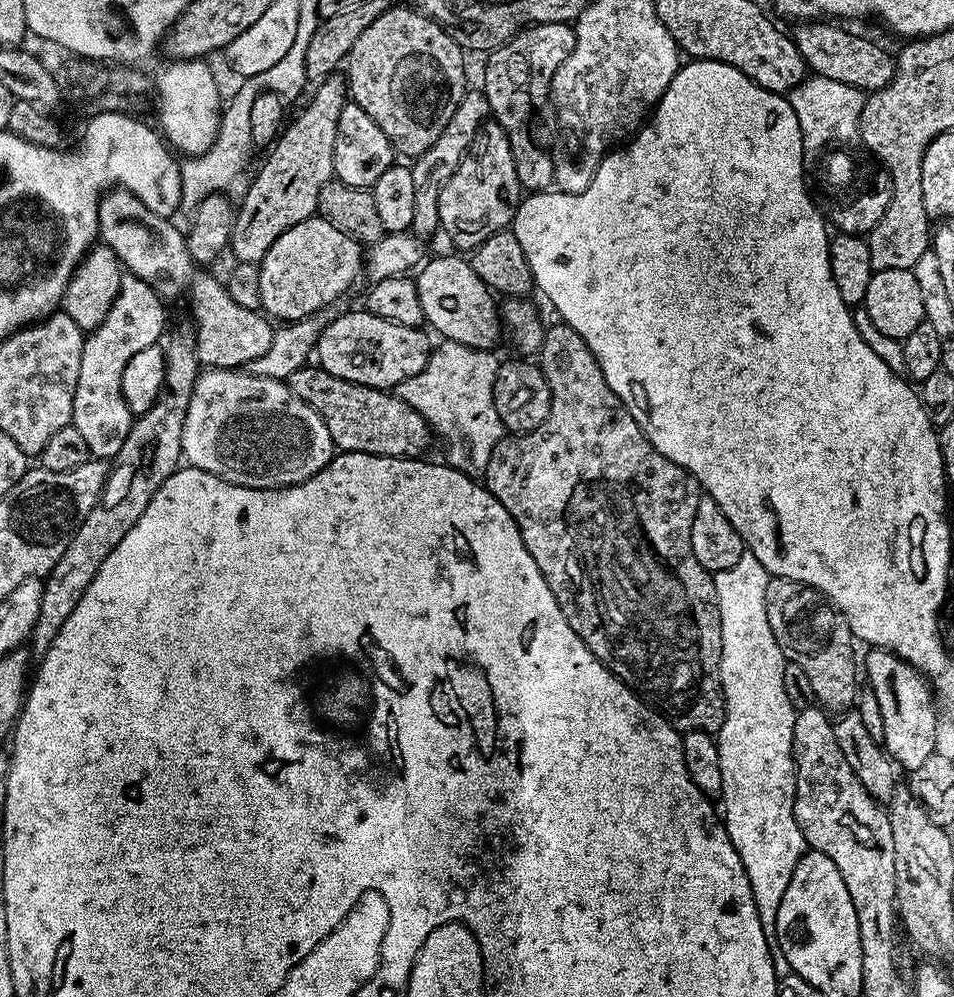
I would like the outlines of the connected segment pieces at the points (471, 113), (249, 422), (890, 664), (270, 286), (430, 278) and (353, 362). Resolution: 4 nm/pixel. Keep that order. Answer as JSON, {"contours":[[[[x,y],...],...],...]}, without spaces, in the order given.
{"contours":[[[[483,90],[465,92],[458,110],[454,110],[454,118],[450,118],[446,130],[442,130],[438,142],[434,142],[434,146],[430,146],[430,150],[426,150],[421,156],[417,156],[411,161],[415,195],[414,218],[410,229],[413,236],[425,238],[424,236],[432,236],[438,232],[440,228],[438,194],[442,194],[442,186],[446,186],[446,182],[450,182],[454,170],[458,170],[462,158],[468,152],[470,142],[474,142],[476,132],[480,129],[481,124],[489,119],[489,116],[486,94]]],[[[208,368],[201,371],[200,377],[194,382],[194,394],[190,394],[190,406],[186,406],[186,422],[182,426],[180,450],[183,459],[191,467],[206,470],[210,474],[222,478],[228,484],[237,484],[247,488],[289,488],[295,484],[301,484],[322,471],[332,461],[334,455],[334,445],[330,438],[330,430],[326,430],[326,422],[322,422],[319,414],[309,404],[302,402],[302,398],[298,398],[298,394],[294,394],[294,390],[290,390],[285,381],[275,380],[269,376],[256,376],[247,370],[235,368]]],[[[869,647],[862,656],[862,676],[867,687],[872,688],[882,710],[884,751],[900,765],[905,773],[911,774],[930,758],[935,750],[937,708],[933,690],[925,673],[912,664],[906,663],[885,648]]],[[[320,215],[312,216],[306,222],[298,222],[298,226],[286,230],[286,234],[282,234],[282,238],[278,238],[274,246],[270,246],[266,258],[259,263],[262,290],[260,307],[269,317],[277,321],[280,319],[280,322],[291,322],[311,316],[313,312],[319,312],[325,306],[335,305],[335,300],[356,279],[361,279],[365,259],[362,245],[353,236],[347,236],[345,232],[338,230],[338,226],[326,222]]],[[[452,255],[456,256],[434,257],[428,265],[425,263],[419,269],[420,276],[415,277],[418,302],[422,302],[427,327],[441,332],[444,340],[453,340],[471,348],[495,349],[500,336],[502,340],[502,321],[497,297],[482,282],[482,278],[474,274],[471,263],[463,255]]],[[[367,310],[359,311],[348,312],[345,316],[344,313],[337,315],[336,320],[330,322],[326,326],[326,330],[322,330],[314,353],[319,367],[325,368],[330,374],[334,374],[343,380],[385,390],[406,382],[406,378],[414,378],[414,374],[418,374],[424,369],[430,355],[430,348],[429,345],[424,345],[422,337],[416,336],[420,335],[417,329],[400,328],[394,322],[378,320],[374,314],[370,314]]]]}

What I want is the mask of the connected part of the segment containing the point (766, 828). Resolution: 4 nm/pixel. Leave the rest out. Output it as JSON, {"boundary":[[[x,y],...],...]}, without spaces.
{"boundary":[[[744,551],[742,558],[730,570],[722,570],[715,573],[716,581],[716,604],[720,607],[720,625],[722,626],[722,658],[720,659],[720,691],[724,693],[724,721],[718,733],[716,745],[718,754],[722,762],[722,819],[724,829],[728,831],[730,842],[734,842],[734,850],[738,850],[738,858],[742,858],[742,866],[746,870],[746,878],[750,878],[750,890],[754,894],[754,906],[758,906],[758,918],[762,922],[762,930],[766,934],[766,942],[769,944],[768,949],[774,962],[774,974],[779,978],[782,976],[793,975],[790,962],[786,962],[786,954],[782,946],[775,944],[776,927],[778,926],[778,906],[782,906],[782,897],[786,895],[786,886],[790,886],[790,878],[794,878],[794,866],[803,858],[806,845],[804,835],[794,818],[794,802],[796,801],[796,762],[792,759],[792,739],[794,738],[794,722],[796,721],[796,709],[793,708],[790,698],[786,698],[786,686],[784,685],[784,666],[785,659],[778,642],[774,642],[774,634],[770,630],[770,622],[766,618],[766,586],[770,579],[770,574],[754,558],[754,554]]]}

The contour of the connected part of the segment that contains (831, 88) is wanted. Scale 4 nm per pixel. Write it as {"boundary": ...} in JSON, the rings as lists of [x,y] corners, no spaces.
{"boundary":[[[812,74],[797,88],[787,93],[787,97],[792,103],[794,114],[798,114],[798,126],[804,135],[802,146],[805,161],[812,162],[823,148],[828,150],[833,146],[848,146],[844,144],[850,143],[852,139],[855,141],[859,137],[860,119],[866,96],[854,86],[846,86],[846,82]]]}

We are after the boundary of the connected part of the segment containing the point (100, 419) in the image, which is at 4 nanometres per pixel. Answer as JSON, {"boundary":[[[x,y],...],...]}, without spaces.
{"boundary":[[[131,274],[121,275],[120,293],[118,298],[114,298],[114,306],[110,306],[110,314],[106,314],[104,321],[94,331],[85,335],[82,366],[78,366],[78,386],[74,390],[71,425],[82,434],[93,457],[116,457],[118,450],[122,450],[122,442],[126,442],[126,434],[130,434],[134,417],[130,406],[126,406],[126,398],[122,398],[122,374],[126,371],[126,362],[130,362],[138,350],[146,350],[146,346],[157,343],[165,335],[164,308],[165,301],[149,284],[142,282],[142,278]]]}

